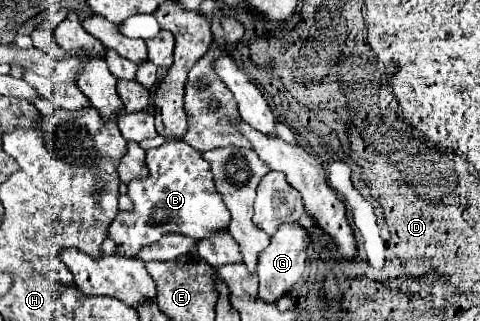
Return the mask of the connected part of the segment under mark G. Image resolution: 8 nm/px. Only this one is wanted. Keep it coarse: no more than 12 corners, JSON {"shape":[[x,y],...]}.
{"shape":[[283,223],[259,255],[259,299],[279,301],[303,277],[307,231]]}

